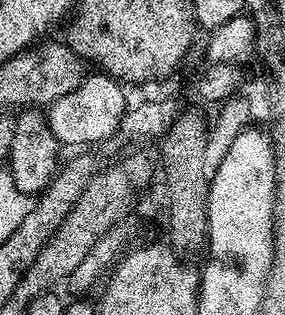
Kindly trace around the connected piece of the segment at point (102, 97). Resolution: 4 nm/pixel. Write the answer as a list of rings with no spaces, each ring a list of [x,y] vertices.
[[[94,72],[87,75],[78,88],[56,99],[46,113],[51,130],[61,145],[86,146],[113,139],[128,111],[123,89],[125,87],[117,79],[103,72]]]

